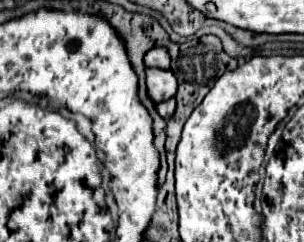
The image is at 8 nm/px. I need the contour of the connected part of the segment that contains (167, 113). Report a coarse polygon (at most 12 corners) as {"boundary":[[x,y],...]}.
{"boundary":[[176,100],[156,104],[156,110],[164,120],[170,120],[176,110]]}

